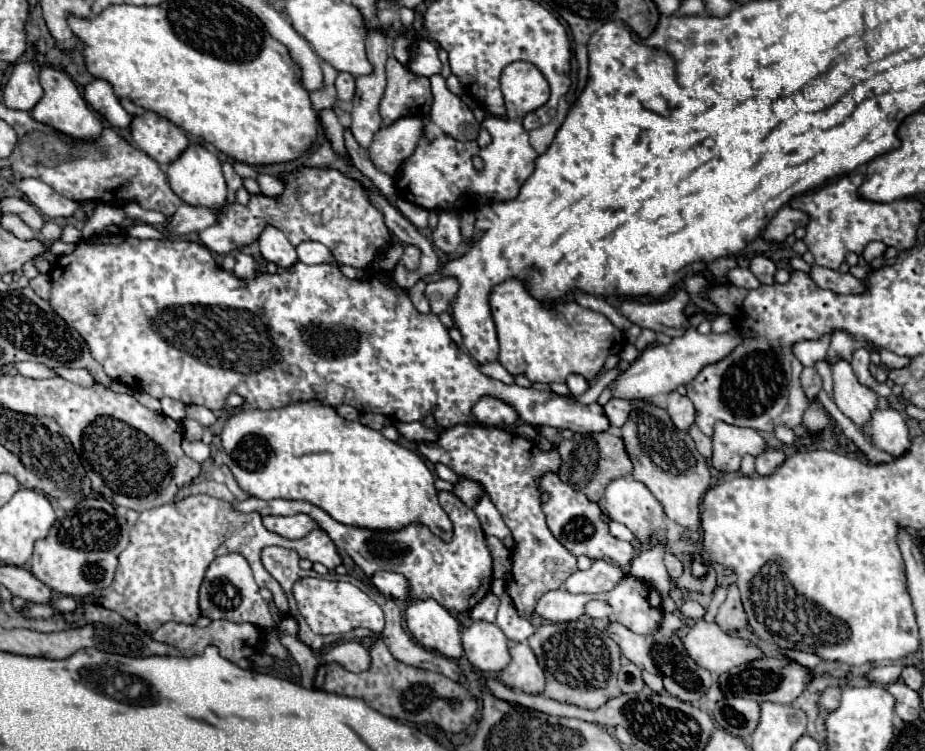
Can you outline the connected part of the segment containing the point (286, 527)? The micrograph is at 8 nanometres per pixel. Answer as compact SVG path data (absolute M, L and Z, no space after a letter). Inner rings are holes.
M303 513L291 515L291 517L263 517L263 525L269 531L279 533L287 539L303 539L303 535L317 529L317 523Z

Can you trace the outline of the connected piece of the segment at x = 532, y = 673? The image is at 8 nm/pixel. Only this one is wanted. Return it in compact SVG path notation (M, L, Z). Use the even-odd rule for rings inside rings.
M511 643L509 653L511 663L501 671L501 681L511 689L521 689L525 693L541 693L545 689L545 675L531 647L525 643Z

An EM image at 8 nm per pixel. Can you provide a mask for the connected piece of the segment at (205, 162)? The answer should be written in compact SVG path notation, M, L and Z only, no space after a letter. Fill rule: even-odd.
M193 143L189 145L179 159L175 159L169 169L167 169L167 179L171 189L189 205L197 205L197 207L211 207L211 209L219 209L225 205L227 199L227 185L221 173L221 161L215 153L211 153L205 145Z

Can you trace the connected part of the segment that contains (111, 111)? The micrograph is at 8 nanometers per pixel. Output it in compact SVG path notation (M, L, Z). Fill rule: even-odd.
M95 79L83 89L85 101L101 115L105 117L113 127L127 129L131 123L131 115L119 105L119 99L115 97L111 85L103 79Z

